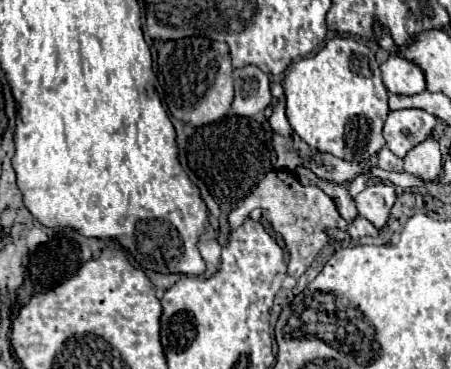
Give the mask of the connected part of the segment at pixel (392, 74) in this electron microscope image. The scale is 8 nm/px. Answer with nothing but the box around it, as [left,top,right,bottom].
[382,55,426,95]

